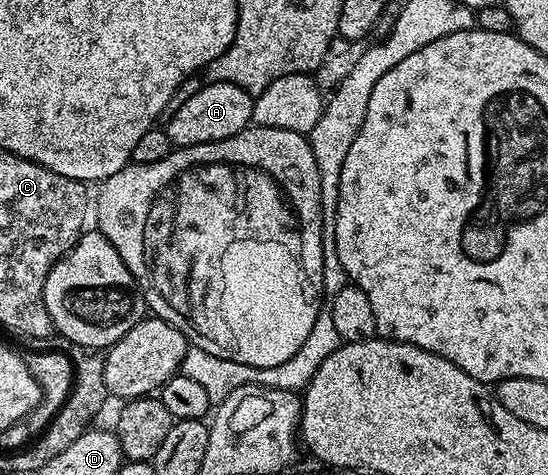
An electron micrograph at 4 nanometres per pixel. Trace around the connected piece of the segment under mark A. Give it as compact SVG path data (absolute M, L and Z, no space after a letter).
M206 82L199 93L195 93L195 97L190 97L184 105L179 105L175 117L168 119L163 130L167 137L171 137L174 148L223 141L227 137L235 137L235 133L245 130L253 123L253 102L254 96L239 89L239 85Z

